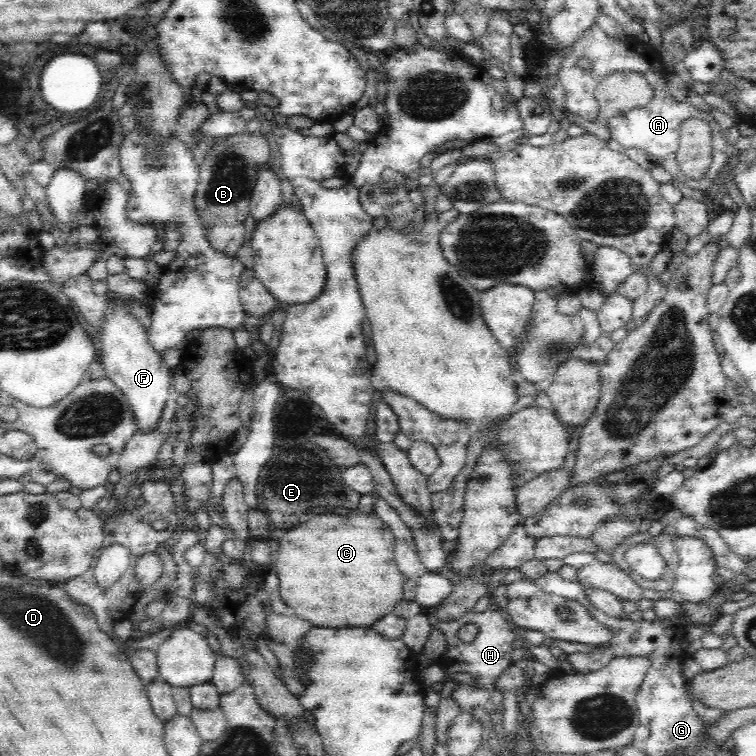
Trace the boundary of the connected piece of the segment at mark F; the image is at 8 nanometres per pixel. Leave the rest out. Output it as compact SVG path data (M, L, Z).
M109 304L108 312L103 329L98 336L99 342L102 343L100 355L105 376L128 401L134 413L136 431L140 431L141 434L160 431L158 426L168 400L168 388L173 380L170 375L172 370L166 367L162 356L152 349L144 327L125 308L113 309L113 304Z

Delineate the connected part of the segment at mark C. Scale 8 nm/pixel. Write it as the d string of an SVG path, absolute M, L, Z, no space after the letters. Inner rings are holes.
M372 508L354 512L348 516L324 514L310 518L308 524L300 524L284 531L278 540L275 570L279 578L279 592L289 608L300 617L322 629L371 627L373 622L391 612L403 599L404 579L395 559L395 538L388 525Z

